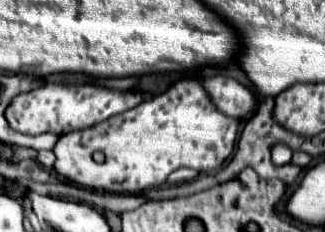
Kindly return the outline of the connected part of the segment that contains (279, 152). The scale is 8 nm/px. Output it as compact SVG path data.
M275 145L273 149L271 149L271 157L273 157L273 163L275 165L283 165L283 163L289 163L289 159L291 159L291 151L289 151L289 147L287 145Z

